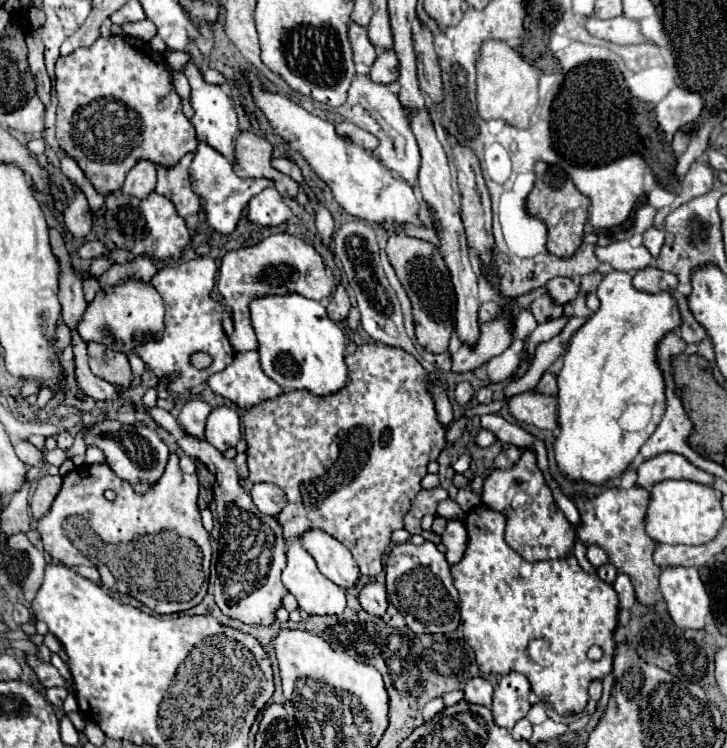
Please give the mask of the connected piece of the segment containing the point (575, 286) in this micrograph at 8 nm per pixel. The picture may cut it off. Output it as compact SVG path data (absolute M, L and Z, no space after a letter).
M554 277L550 283L548 283L548 293L550 297L560 303L560 305L566 305L570 301L574 301L578 297L578 291L580 291L580 283L576 279L568 279L568 277Z

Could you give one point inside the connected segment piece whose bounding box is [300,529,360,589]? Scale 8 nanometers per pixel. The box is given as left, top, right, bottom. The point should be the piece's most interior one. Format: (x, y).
(334, 560)

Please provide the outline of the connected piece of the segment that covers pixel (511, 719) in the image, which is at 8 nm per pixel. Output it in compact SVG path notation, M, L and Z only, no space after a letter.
M508 673L494 689L494 721L498 727L512 729L530 709L530 681L522 673Z

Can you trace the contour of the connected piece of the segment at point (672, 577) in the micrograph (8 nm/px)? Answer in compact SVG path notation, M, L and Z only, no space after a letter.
M664 567L660 573L660 591L678 627L702 629L706 625L710 599L696 567Z

